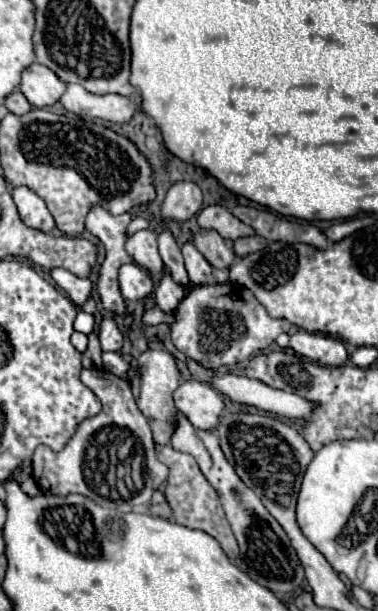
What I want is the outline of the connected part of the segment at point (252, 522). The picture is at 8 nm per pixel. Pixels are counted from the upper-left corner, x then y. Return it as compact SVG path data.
M177 410L177 416L179 418L177 418L175 432L171 436L171 446L179 452L191 454L197 460L203 476L209 480L209 484L219 494L225 516L239 542L239 550L241 550L239 568L249 578L253 578L257 584L269 588L275 594L299 590L305 580L305 574L303 574L301 562L297 558L297 552L293 552L289 538L287 538L285 530L279 526L279 522L267 512L267 508L261 504L257 494L241 482L241 478L235 474L233 466L225 460L219 440L217 440L217 432L215 430L197 430L195 426L191 426L191 422L179 410Z

